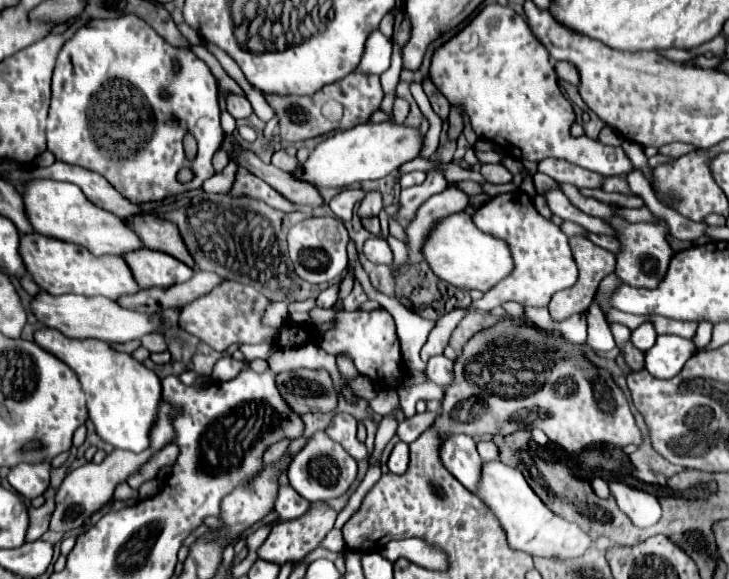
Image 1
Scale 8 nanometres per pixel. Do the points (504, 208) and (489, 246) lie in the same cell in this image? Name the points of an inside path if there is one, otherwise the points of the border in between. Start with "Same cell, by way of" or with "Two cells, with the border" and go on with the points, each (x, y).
Two cells, with the border (472, 216), (473, 223), (482, 232), (490, 233), (495, 237), (505, 240), (506, 244), (509, 244), (510, 254), (513, 254), (513, 272), (494, 286)

